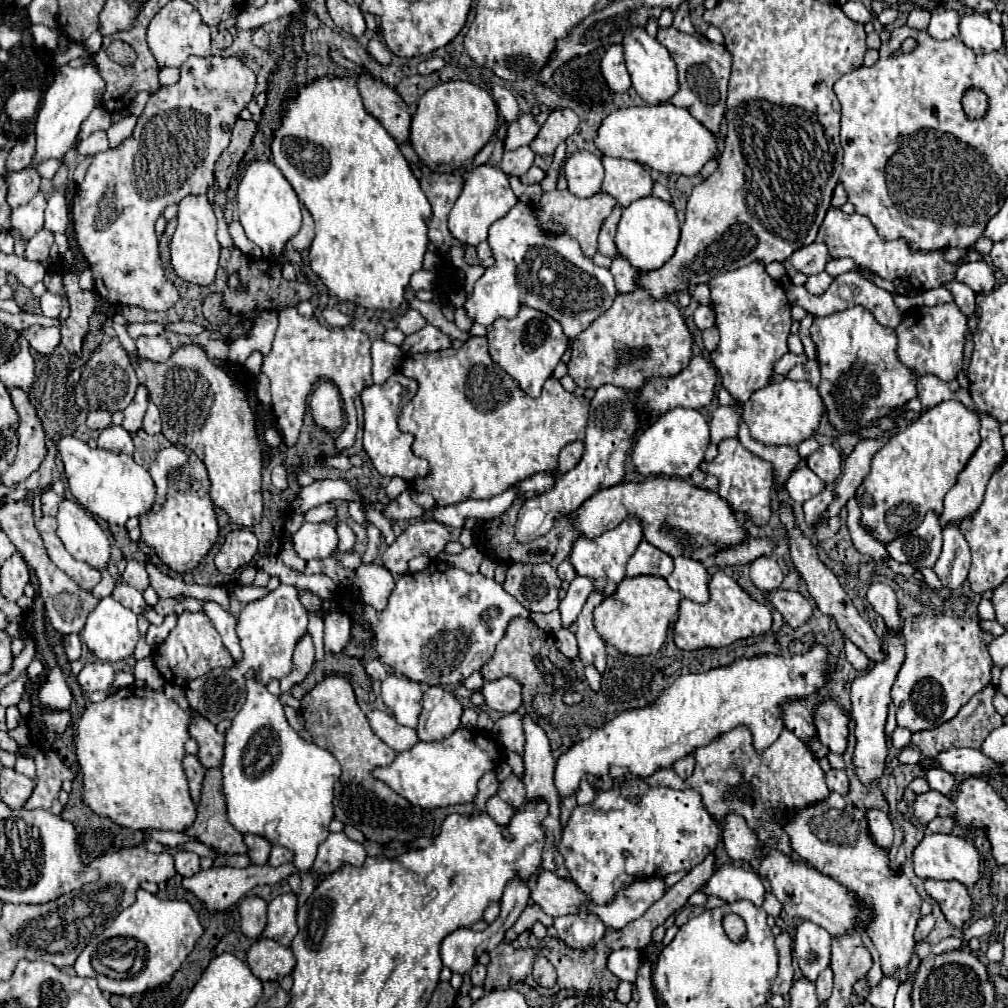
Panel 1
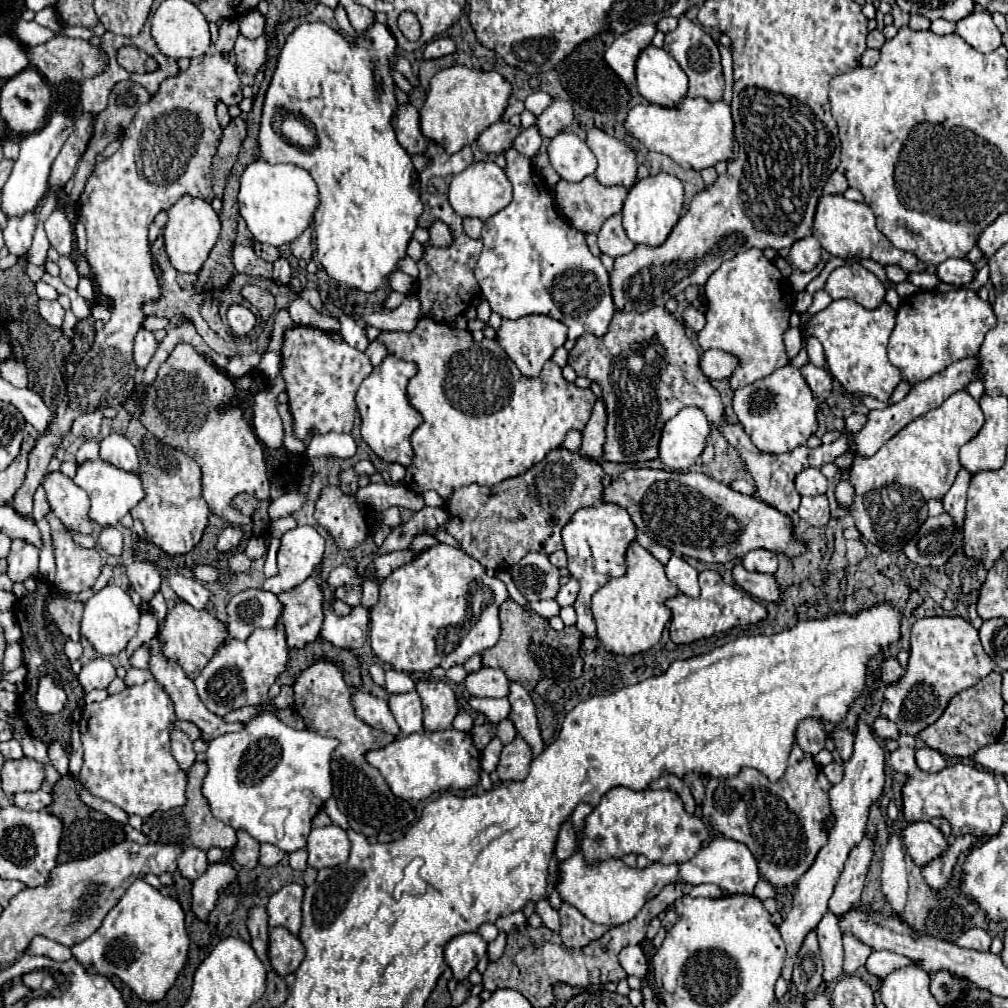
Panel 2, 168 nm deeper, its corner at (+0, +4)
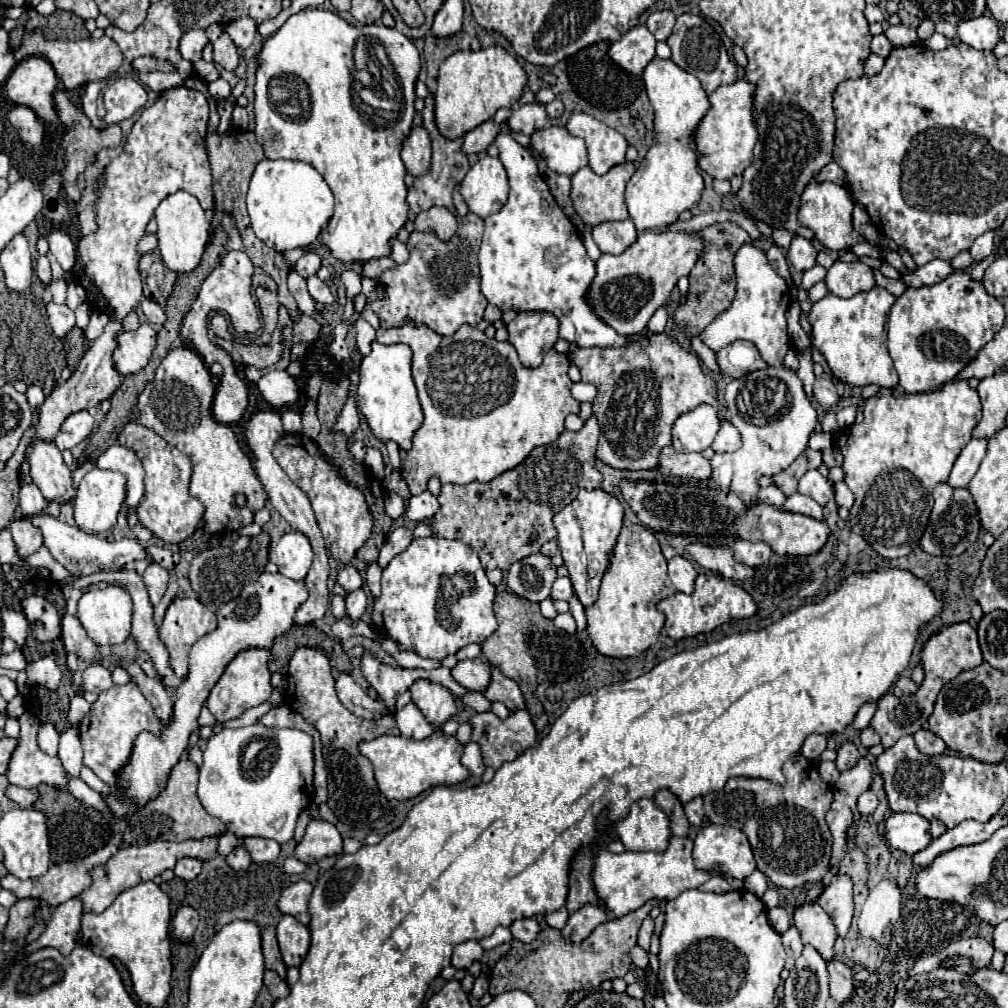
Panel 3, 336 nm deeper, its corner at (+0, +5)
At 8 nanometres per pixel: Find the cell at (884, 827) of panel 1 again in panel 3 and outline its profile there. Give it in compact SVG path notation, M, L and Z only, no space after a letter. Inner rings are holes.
M838 875L820 895L818 905L832 917L838 935L844 937L850 929L852 915L854 915L854 901L852 901L852 879L848 875Z

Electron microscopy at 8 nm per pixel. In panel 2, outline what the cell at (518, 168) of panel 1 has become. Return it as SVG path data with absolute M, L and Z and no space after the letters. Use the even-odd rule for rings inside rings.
M530 126L530 128L524 128L516 138L514 138L514 148L518 152L522 152L524 156L530 156L534 158L540 150L540 144L542 144L542 136L538 132L536 126Z

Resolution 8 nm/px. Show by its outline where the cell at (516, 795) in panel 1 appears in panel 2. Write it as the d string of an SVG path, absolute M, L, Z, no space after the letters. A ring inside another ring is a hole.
M516 736L510 744L502 748L498 768L496 768L500 780L522 780L522 776L526 776L526 772L530 770L532 758L534 756L528 742Z

